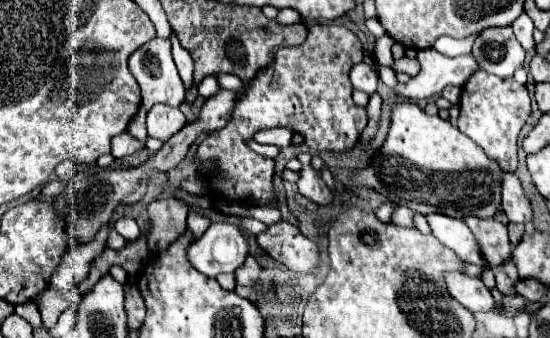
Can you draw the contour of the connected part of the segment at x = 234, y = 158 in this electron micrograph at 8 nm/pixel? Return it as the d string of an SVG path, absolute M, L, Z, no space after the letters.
M314 23L314 25L310 25L308 37L302 45L278 49L270 67L266 67L266 71L260 71L250 83L246 83L246 87L234 101L234 111L232 111L232 119L228 121L228 125L220 131L212 133L210 137L206 137L194 153L196 169L200 169L204 163L210 163L210 161L214 161L214 165L216 165L214 173L206 175L208 195L212 195L216 199L248 205L248 207L276 207L276 193L274 193L272 183L274 159L258 155L246 145L246 141L254 139L256 131L262 131L262 129L272 129L272 127L280 127L280 125L292 127L296 133L302 133L306 144L314 151L352 149L368 125L366 107L358 107L352 101L352 83L348 79L352 65L360 63L362 57L364 57L364 53L362 53L360 39L350 29L346 29L342 25L334 25L334 23Z

